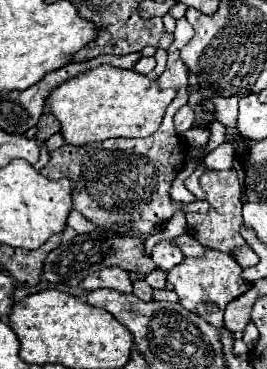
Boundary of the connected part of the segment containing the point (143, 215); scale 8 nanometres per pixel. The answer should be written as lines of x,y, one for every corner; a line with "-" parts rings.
187,18
177,20
175,28
175,40
169,48
169,60
167,70
159,76
161,86
177,86
177,98
167,108
167,114
163,118
163,124
159,130
147,138
127,138
127,140
105,140
85,146
71,146
65,144
51,152
49,164
41,170
43,176
51,180
59,178
71,178
75,182
73,188
73,208
79,210
85,218
89,218
93,224
101,228
103,234
115,232
117,226
129,224
131,230
129,236
139,236
145,232
151,232
157,224
167,222
177,208
183,208
185,212
203,212
209,208
207,202
193,202
193,204
175,204
169,198
169,188
177,172
185,164
187,146
183,140
175,134
173,128
173,116
175,112
187,104
187,68
179,56
181,48
193,38
193,28
187,22

